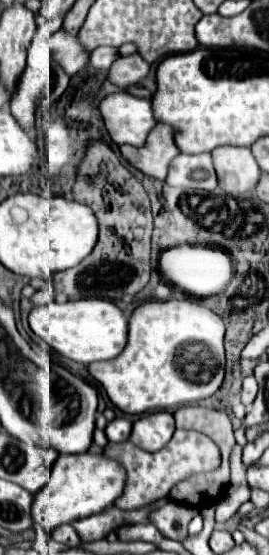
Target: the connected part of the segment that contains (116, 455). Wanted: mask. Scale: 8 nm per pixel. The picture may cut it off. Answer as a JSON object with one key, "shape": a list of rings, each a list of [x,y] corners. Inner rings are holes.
{"shape":[[[176,429],[170,443],[156,453],[144,451],[140,447],[134,447],[130,441],[124,441],[124,443],[106,443],[104,455],[112,457],[114,461],[120,461],[128,473],[124,493],[114,501],[114,505],[118,509],[124,509],[124,511],[140,509],[148,503],[162,499],[170,493],[170,489],[184,475],[190,475],[194,471],[212,471],[220,463],[218,447],[206,435],[202,435],[198,431],[184,431],[184,429]]]}

